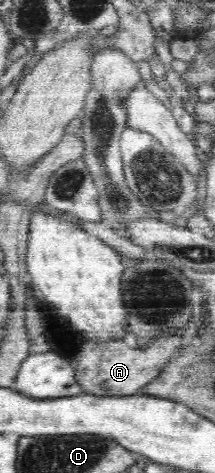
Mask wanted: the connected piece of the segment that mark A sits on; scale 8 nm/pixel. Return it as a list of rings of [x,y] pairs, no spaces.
[[[180,336],[156,341],[148,350],[135,348],[132,342],[92,344],[86,343],[74,356],[74,383],[82,394],[97,397],[135,395],[142,386],[152,382],[170,361],[178,357]]]

